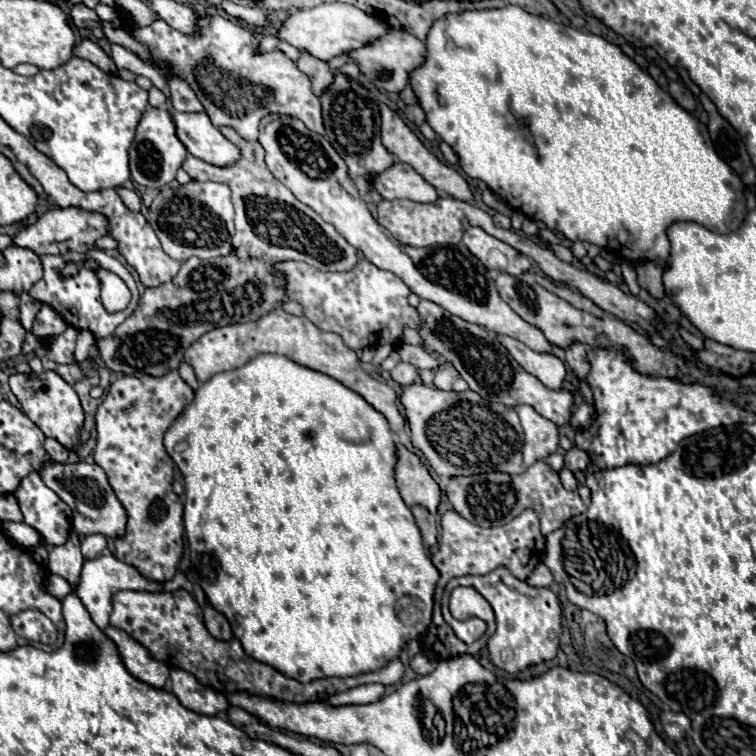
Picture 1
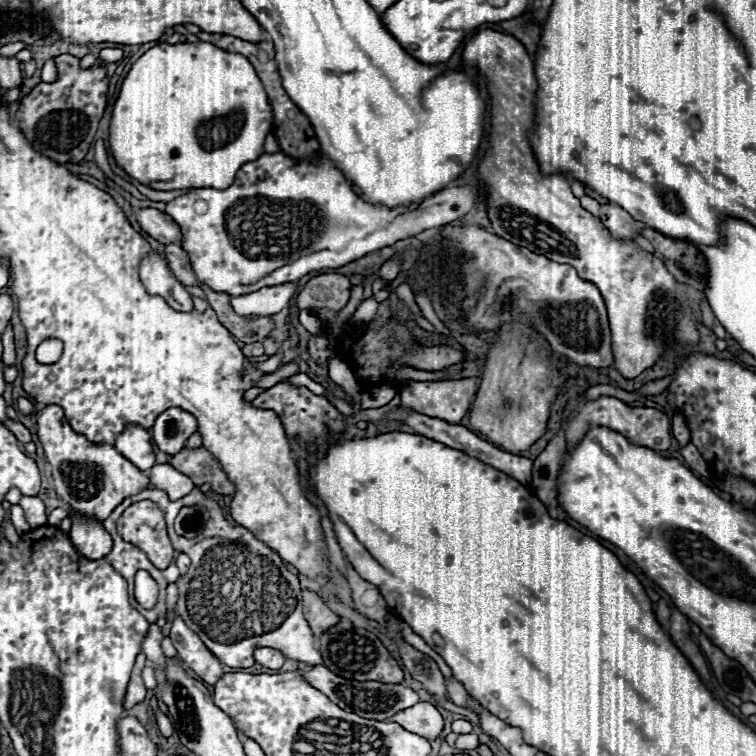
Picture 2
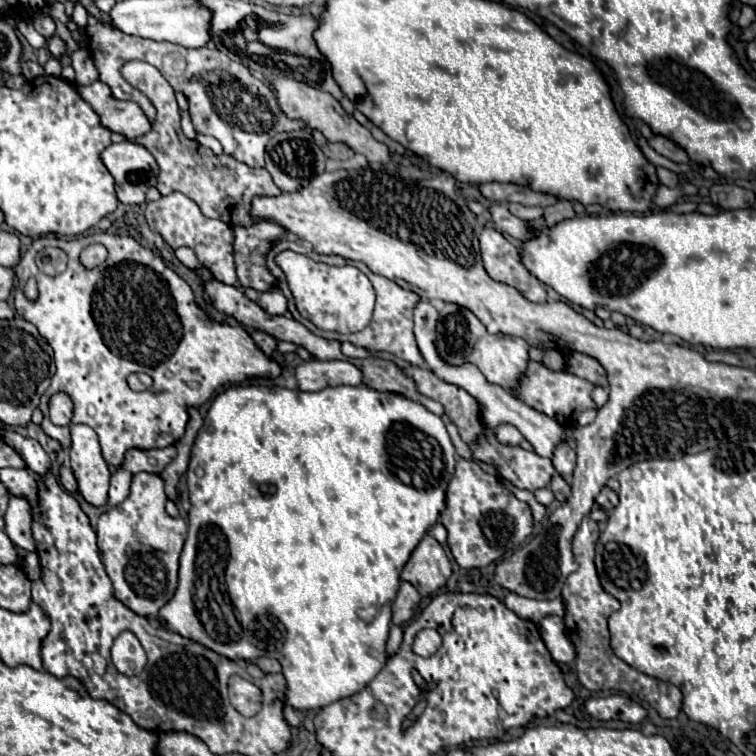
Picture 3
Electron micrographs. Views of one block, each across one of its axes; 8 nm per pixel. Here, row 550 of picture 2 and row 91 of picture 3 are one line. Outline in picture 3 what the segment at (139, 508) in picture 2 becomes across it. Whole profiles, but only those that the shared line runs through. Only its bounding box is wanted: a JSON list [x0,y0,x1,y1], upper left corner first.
[122,60,282,226]

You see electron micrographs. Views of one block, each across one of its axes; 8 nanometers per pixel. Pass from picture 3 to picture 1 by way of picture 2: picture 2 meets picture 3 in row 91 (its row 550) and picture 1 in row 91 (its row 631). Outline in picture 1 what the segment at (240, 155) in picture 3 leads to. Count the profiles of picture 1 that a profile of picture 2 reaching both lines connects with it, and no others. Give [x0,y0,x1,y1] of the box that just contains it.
[126,10,324,140]

